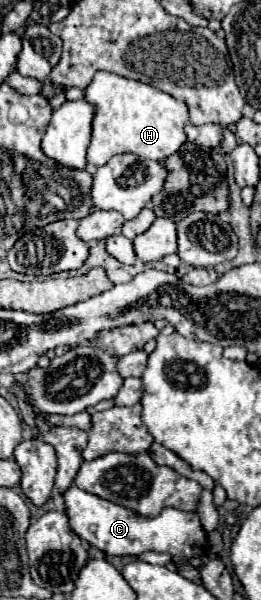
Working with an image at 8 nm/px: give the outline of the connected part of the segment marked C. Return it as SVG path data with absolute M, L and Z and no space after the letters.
M75 485L63 493L63 499L69 515L69 527L89 545L101 549L105 555L139 555L143 551L167 553L173 557L173 563L179 565L179 575L193 583L203 583L199 569L189 563L191 559L207 553L207 533L203 531L195 511L165 507L157 517L143 517L127 507L101 499Z

